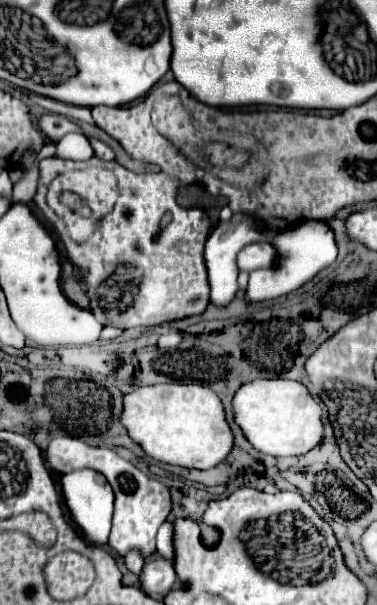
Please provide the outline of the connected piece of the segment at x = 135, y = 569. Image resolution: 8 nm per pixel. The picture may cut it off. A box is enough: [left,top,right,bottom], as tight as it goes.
[125,552,144,574]

